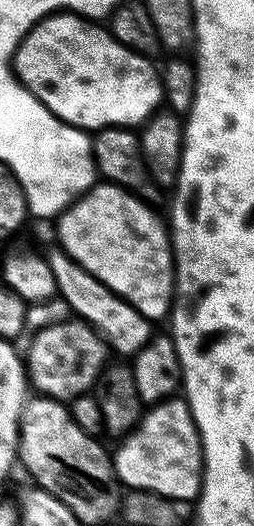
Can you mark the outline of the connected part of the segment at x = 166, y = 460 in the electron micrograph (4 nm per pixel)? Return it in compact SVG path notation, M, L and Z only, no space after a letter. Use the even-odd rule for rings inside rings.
M158 404L153 407L154 410L142 422L142 430L138 430L122 447L118 450L118 455L113 455L115 475L123 483L126 482L132 486L135 491L149 492L152 495L159 495L166 500L175 500L186 502L189 498L197 499L199 497L204 481L204 455L202 453L202 440L198 433L197 426L190 416L189 409L181 408L177 410L174 406L168 404Z

